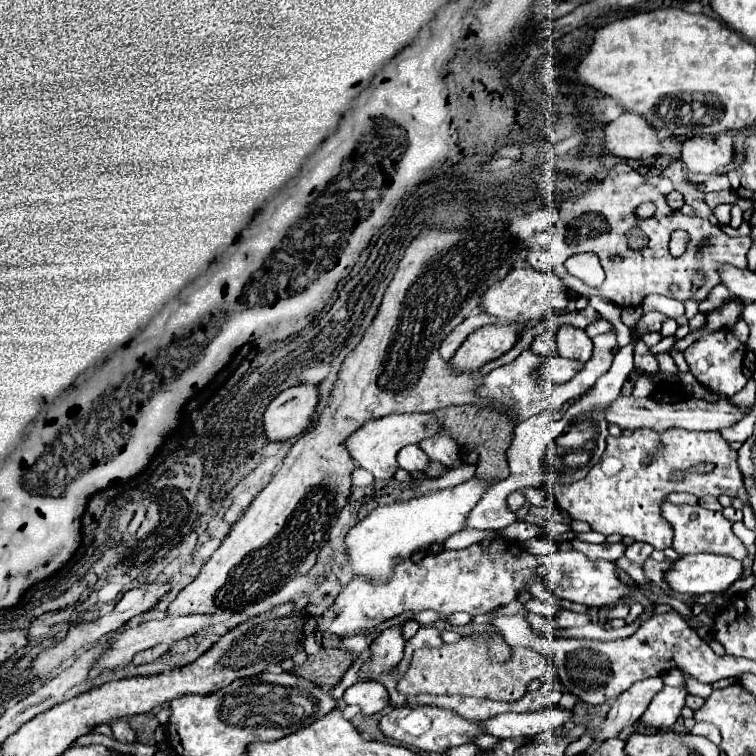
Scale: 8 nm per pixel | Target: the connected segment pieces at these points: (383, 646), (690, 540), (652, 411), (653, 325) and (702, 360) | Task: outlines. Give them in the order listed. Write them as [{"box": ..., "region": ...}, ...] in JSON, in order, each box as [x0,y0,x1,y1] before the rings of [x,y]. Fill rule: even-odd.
[{"box":[359,623,405,681],"region":[[[395,623],[395,625],[387,627],[385,631],[381,631],[381,635],[375,639],[375,643],[371,643],[371,659],[361,667],[361,671],[359,671],[361,679],[367,681],[369,671],[385,673],[401,661],[403,647],[405,647],[401,627],[403,627],[403,623]]]},{"box":[663,505,747,561],"region":[[[663,505],[665,519],[673,525],[675,537],[673,537],[673,549],[679,555],[697,555],[697,553],[713,553],[713,555],[727,555],[742,561],[747,555],[747,549],[741,543],[739,537],[731,529],[731,521],[723,517],[719,511],[707,511],[699,505]]]},{"box":[607,397,753,433],"region":[[[619,397],[619,401],[615,401],[615,405],[611,405],[611,413],[607,413],[607,421],[617,423],[623,429],[635,431],[635,429],[655,429],[657,433],[663,433],[671,427],[681,427],[681,429],[689,429],[689,431],[719,431],[723,427],[731,427],[733,423],[741,421],[753,407],[747,409],[739,409],[735,405],[729,403],[729,399],[719,399],[715,403],[703,401],[703,399],[695,399],[689,397],[687,401],[677,401],[677,403],[659,403],[651,397],[645,399],[635,399],[631,397]]]},{"box":[631,311,665,337],"region":[[[657,311],[645,313],[645,315],[635,323],[635,327],[631,327],[631,335],[641,337],[641,335],[645,335],[645,333],[649,333],[649,331],[659,331],[663,319],[665,319],[665,315],[657,313]]]},{"box":[685,331,747,397],"region":[[[715,331],[709,335],[703,335],[697,339],[693,345],[689,345],[685,351],[685,361],[689,365],[689,371],[695,375],[699,383],[709,387],[711,391],[717,391],[725,397],[735,395],[741,391],[747,383],[747,377],[743,375],[743,355],[745,355],[745,345],[731,333],[731,331]]]}]

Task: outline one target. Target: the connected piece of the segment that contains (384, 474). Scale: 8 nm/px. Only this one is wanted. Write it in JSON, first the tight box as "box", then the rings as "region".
{"box":[347,413,441,479],"region":[[[413,413],[413,415],[387,415],[381,419],[371,419],[367,423],[363,423],[357,431],[353,431],[347,437],[347,451],[351,455],[351,459],[355,461],[355,465],[367,469],[373,473],[375,479],[391,479],[393,473],[397,471],[397,453],[401,447],[411,445],[411,443],[419,443],[421,439],[427,439],[435,433],[441,431],[441,425],[437,423],[435,415],[431,413]]]}

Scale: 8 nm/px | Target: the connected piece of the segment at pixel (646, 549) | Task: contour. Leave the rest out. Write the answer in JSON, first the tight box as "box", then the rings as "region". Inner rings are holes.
{"box":[625,543,653,567],"region":[[[633,543],[633,545],[629,545],[629,547],[627,547],[625,557],[627,557],[629,561],[639,563],[639,565],[643,567],[645,559],[647,559],[651,553],[653,553],[653,547],[651,547],[651,545],[647,545],[647,543]]]}

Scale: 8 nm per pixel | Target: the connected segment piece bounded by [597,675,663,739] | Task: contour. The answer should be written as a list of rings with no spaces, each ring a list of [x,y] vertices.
[[[657,675],[657,677],[649,677],[649,679],[643,679],[643,681],[637,681],[635,685],[631,685],[631,689],[623,691],[605,723],[601,725],[597,737],[601,739],[609,739],[609,737],[617,737],[617,733],[627,727],[627,725],[633,725],[635,721],[639,721],[639,717],[643,715],[643,711],[647,709],[647,705],[651,703],[651,699],[663,689],[663,677]]]

